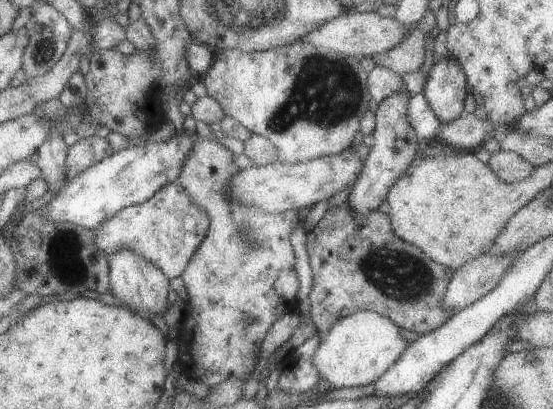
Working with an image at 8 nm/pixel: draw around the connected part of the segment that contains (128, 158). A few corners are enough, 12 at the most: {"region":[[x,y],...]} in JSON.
{"region":[[198,137],[137,143],[66,179],[43,219],[97,229],[176,182]]}

